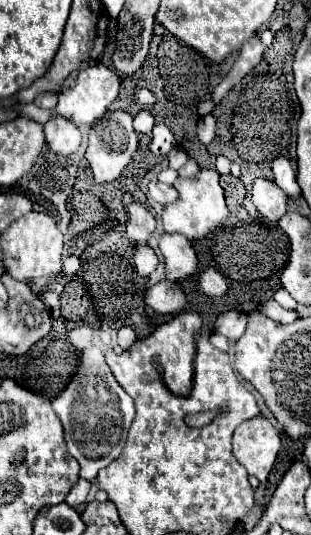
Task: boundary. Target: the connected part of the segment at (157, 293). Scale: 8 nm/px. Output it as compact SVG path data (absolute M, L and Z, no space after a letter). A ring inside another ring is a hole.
M162 281L144 293L144 303L152 311L166 315L166 313L180 313L186 305L186 297L176 283Z

